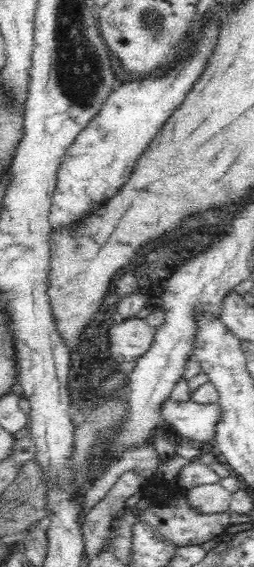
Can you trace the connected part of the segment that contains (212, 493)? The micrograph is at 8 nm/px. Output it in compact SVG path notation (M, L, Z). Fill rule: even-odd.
M219 482L193 486L184 492L185 499L193 511L203 515L227 513L230 510L232 494Z

